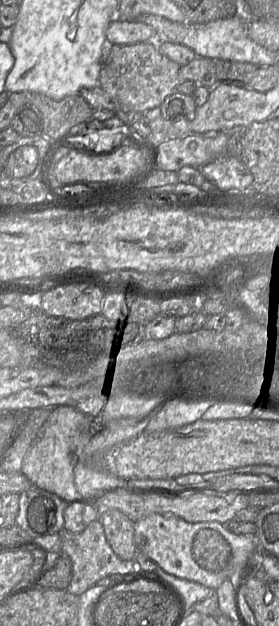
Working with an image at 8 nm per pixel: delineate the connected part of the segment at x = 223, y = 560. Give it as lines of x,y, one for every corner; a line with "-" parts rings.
150,514
135,521
134,539
137,552
146,554
169,574
212,590
226,579
235,587
243,573
252,574
251,554
261,549
255,536
235,534
219,522
190,523
177,516
163,514

